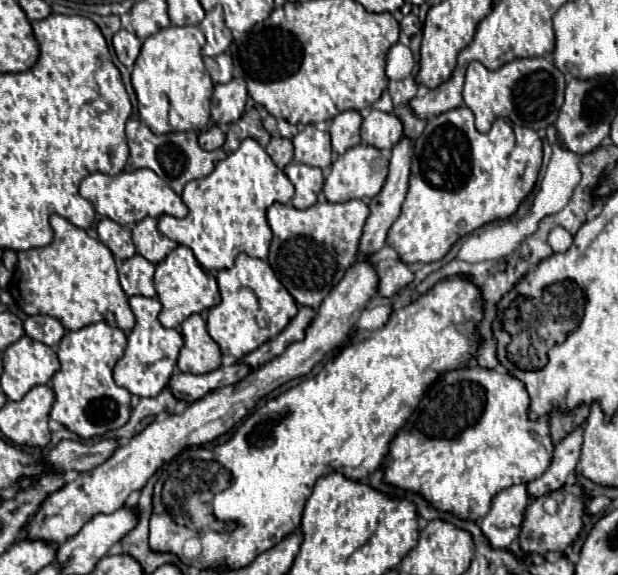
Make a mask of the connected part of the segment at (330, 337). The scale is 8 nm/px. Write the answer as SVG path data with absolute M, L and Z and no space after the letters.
M355 262L345 278L331 290L331 294L321 302L317 308L317 314L313 322L305 330L305 338L301 342L291 344L279 358L273 358L267 362L267 366L261 366L259 370L251 372L247 378L237 382L235 386L225 386L223 390L213 390L211 394L195 400L183 414L171 414L163 420L151 422L141 434L133 436L129 446L117 448L113 456L99 464L97 468L83 472L77 476L77 480L65 484L65 488L53 492L39 512L29 522L29 534L27 538L43 538L47 542L61 544L69 536L77 534L85 522L91 520L95 514L111 514L119 510L127 496L135 490L141 490L147 480L171 458L175 458L179 452L191 446L203 446L213 442L215 438L227 434L235 424L239 424L243 418L247 418L257 402L271 394L275 388L283 386L285 382L307 376L315 364L323 360L327 352L337 348L345 342L351 328L359 320L363 308L367 302L377 294L377 278L373 270L373 262Z

